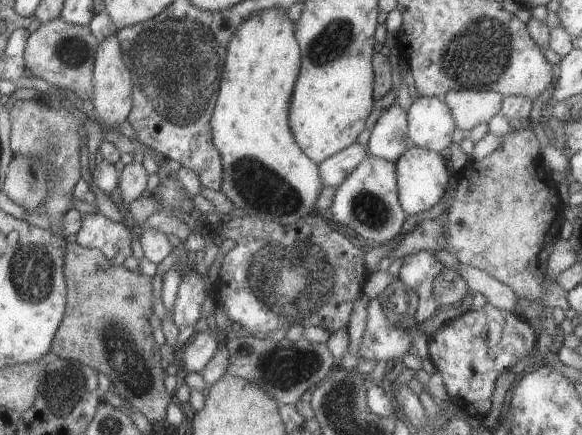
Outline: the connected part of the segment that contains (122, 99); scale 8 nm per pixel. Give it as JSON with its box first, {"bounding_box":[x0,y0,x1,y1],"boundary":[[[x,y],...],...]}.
{"bounding_box":[89,33,133,129],"boundary":[[[117,33],[98,42],[94,65],[94,97],[89,104],[95,117],[100,117],[102,121],[115,129],[127,119],[133,107],[133,82],[122,55],[122,45]]]}

